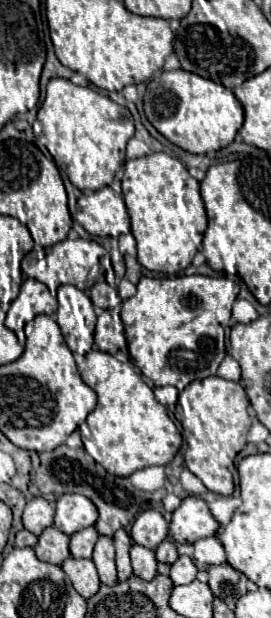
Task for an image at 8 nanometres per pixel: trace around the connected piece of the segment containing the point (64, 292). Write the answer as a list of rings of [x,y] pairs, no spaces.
[[[60,286],[57,301],[56,322],[68,348],[76,354],[86,354],[94,346],[94,304],[82,290],[74,286]]]

